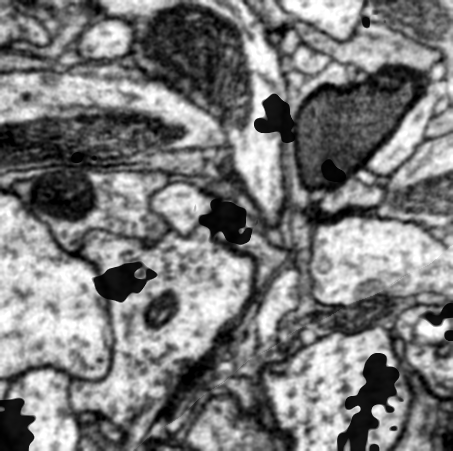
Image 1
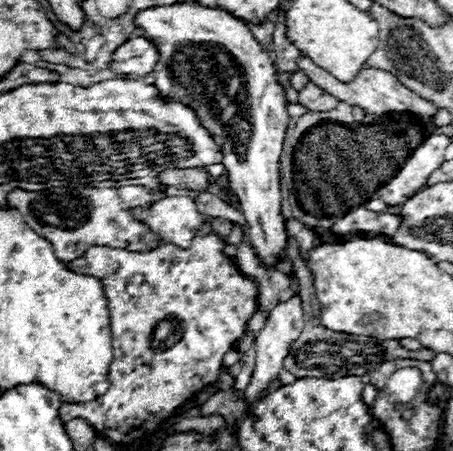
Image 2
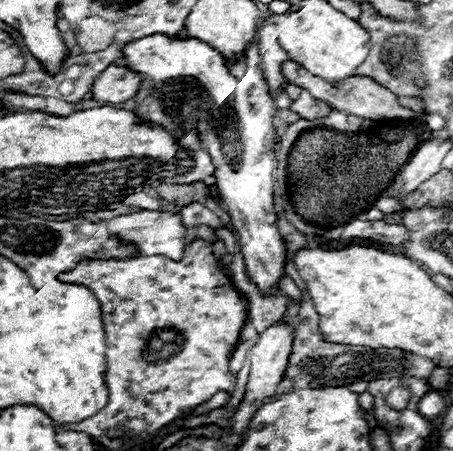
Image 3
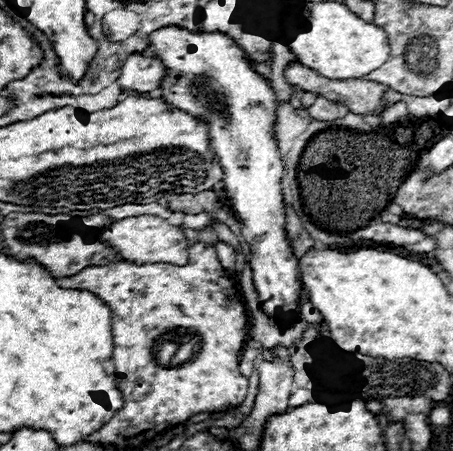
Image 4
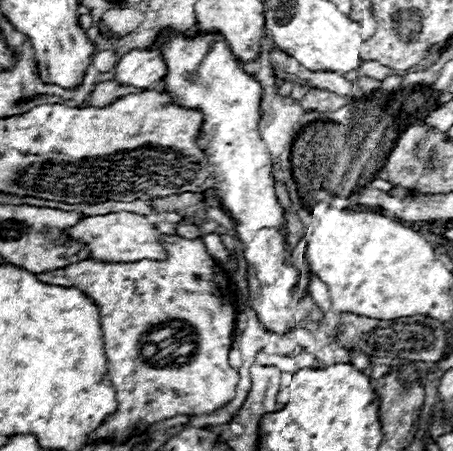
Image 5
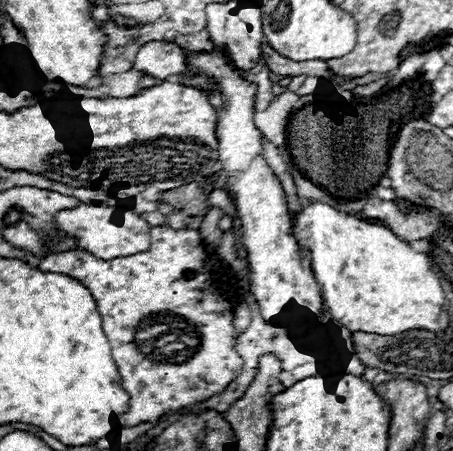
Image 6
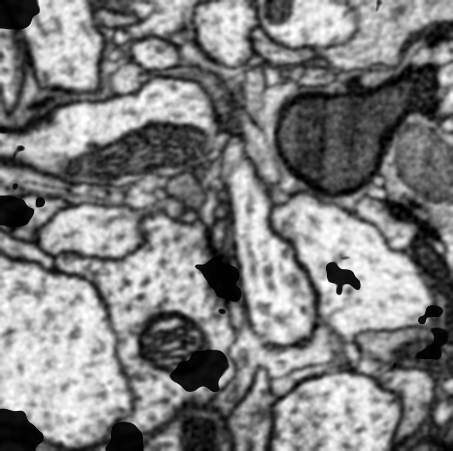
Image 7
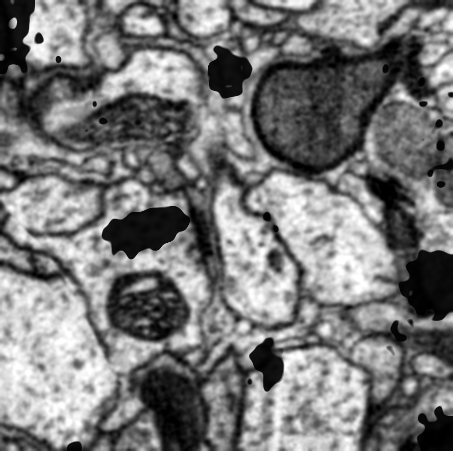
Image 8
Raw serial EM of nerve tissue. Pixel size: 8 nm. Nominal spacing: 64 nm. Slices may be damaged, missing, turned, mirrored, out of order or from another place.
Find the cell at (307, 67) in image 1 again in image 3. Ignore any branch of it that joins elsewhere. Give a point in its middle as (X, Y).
(305, 106)

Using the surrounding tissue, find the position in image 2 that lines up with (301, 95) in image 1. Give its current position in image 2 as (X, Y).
(304, 132)

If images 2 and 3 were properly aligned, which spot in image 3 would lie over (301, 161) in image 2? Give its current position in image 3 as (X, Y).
(294, 174)

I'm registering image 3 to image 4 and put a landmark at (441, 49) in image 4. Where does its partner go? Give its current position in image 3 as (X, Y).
(420, 43)

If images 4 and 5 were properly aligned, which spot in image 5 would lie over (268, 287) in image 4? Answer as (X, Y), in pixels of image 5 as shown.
(263, 279)

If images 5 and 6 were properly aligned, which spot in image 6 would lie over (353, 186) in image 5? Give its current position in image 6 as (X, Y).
(353, 194)

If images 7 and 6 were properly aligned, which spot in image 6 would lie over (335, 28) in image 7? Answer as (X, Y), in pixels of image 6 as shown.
(331, 37)

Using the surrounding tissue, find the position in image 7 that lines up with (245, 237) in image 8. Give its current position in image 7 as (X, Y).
(266, 262)

